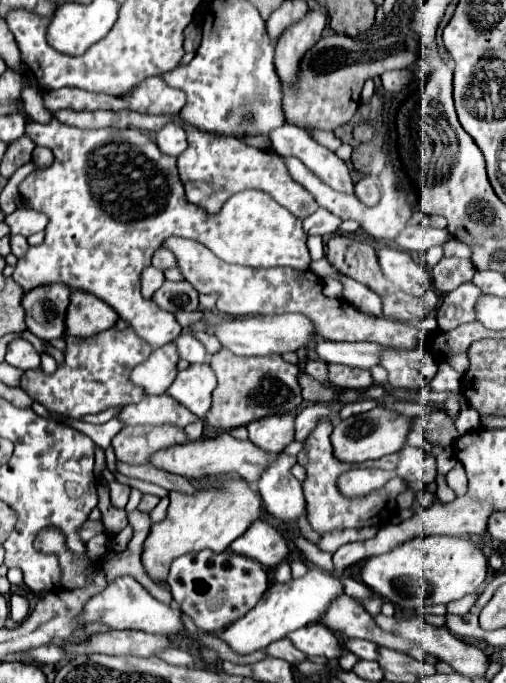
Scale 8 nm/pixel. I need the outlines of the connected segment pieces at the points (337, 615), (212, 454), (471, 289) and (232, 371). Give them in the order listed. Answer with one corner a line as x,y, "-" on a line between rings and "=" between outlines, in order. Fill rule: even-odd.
340,595
340,599
334,601
334,605
330,605
324,611
324,617
320,619
322,625
330,627
332,631
346,635
346,637
358,637
358,639
368,639
376,645
382,647
390,647
396,651
408,651
414,647
414,643
406,643
404,639
400,639
398,635
386,633
382,631
376,623
374,617
364,609
364,605
348,595
=
222,433
216,439
198,439
192,443
184,443
184,445
176,445
170,449
162,449
158,453
152,455
150,463
158,469
164,469
168,473
176,473
182,475
190,481
198,481
204,477
216,477
216,475
240,475
250,483
256,483
260,479
260,473
264,471
264,467
268,467
268,463
274,459
276,455
264,453
262,449
258,449
256,445
252,445
252,441
240,441
234,439
230,433
=
472,281
460,285
452,293
444,295
444,301
436,313
438,319
438,329
456,329
462,323
474,321
474,303
480,297
480,289
472,285
=
222,347
210,357
210,365
218,377
218,387
212,393
212,409
208,411
206,421
216,429
234,429
266,415
294,413
304,403
298,385
300,369
286,363
280,355
236,357

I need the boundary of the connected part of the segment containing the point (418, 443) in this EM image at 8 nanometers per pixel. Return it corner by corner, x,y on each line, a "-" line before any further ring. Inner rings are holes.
414,429
412,433
408,433
408,445
412,445
412,447
420,447
420,449
424,449
426,453
432,453
432,445

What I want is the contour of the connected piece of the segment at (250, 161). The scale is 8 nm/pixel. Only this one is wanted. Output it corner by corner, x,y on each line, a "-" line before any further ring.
184,121
180,123
188,133
190,145
176,159
176,167
186,191
186,199
190,203
206,209
208,213
218,213
230,195
244,189
258,189
268,193
278,205
286,207
298,219
304,219
318,209
314,197
288,175
284,161
276,153
250,147
236,137
216,137
210,133
202,133
194,125
188,125

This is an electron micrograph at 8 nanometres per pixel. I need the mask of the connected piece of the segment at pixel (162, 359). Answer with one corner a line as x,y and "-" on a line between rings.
168,343
160,349
156,349
144,363
136,365
130,373
130,381
134,385
140,385
146,395
162,395
176,379
176,363
178,363
176,345

